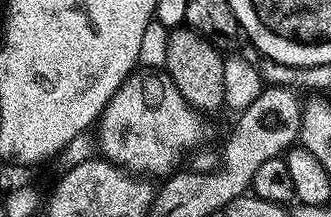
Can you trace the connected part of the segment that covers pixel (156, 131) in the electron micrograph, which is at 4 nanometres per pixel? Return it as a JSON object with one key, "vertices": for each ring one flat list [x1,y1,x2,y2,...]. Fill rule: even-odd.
{"vertices":[[137,69,110,97,99,117,99,154,136,177,167,177,181,170,180,162,187,160,203,141,204,123,200,118,201,112,184,100,167,73,160,69]]}

